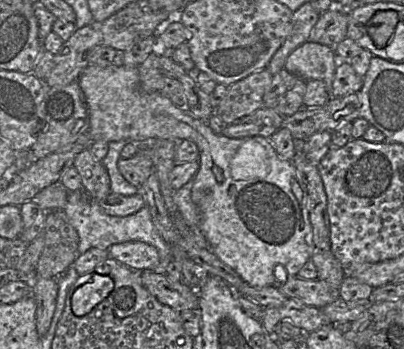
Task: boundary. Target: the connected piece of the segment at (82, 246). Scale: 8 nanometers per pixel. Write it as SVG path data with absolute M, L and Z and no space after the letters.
M84 189L70 191L68 201L63 211L66 213L69 222L75 228L79 236L78 256L90 248L109 249L112 245L129 241L140 241L154 246L158 250L160 263L153 271L158 274L165 274L166 269L173 255L170 245L160 236L155 227L147 206L127 216L111 216L106 214L99 203L93 200Z

